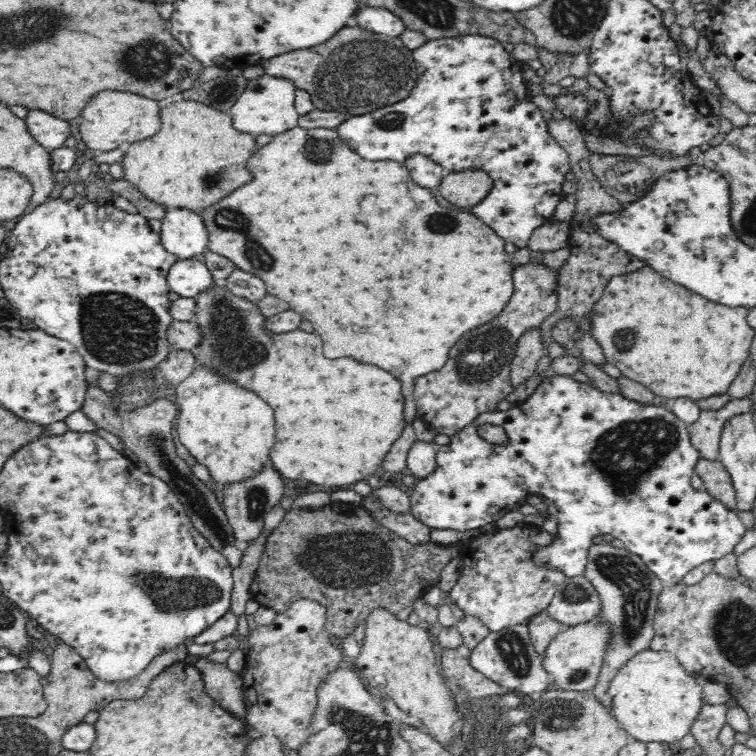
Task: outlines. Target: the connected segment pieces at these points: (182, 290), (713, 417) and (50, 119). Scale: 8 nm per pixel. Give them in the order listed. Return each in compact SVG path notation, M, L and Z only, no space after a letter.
M200 258L178 259L168 272L168 287L180 297L196 298L216 283L210 270Z
M750 397L730 399L720 410L704 410L698 420L687 426L692 446L700 451L701 458L716 460L719 444L726 422L740 414L752 413Z
M29 110L24 118L32 137L36 142L49 150L60 148L72 133L70 123L46 111Z

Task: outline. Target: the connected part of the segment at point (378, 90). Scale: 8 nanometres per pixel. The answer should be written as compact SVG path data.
M354 23L339 30L326 42L306 50L280 54L280 56L262 62L262 67L266 74L288 79L296 85L296 88L308 91L315 110L338 111L346 116L366 114L404 100L411 93L411 88L419 77L413 51L409 50L400 37L378 34Z

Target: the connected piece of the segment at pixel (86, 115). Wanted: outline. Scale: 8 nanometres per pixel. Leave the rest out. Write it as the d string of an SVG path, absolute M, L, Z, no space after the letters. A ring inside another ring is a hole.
M100 92L81 112L82 122L78 126L81 144L99 152L114 150L124 143L132 144L154 136L161 127L160 102L130 92Z

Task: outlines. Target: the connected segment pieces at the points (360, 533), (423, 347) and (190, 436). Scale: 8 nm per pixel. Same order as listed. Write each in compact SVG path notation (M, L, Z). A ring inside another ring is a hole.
M332 501L331 504L320 508L295 508L292 507L283 516L280 524L276 529L272 530L272 534L268 536L266 549L263 551L259 567L257 568L255 578L251 582L250 594L251 598L258 602L261 606L274 609L277 613L283 613L290 608L293 602L300 599L314 600L320 602L326 607L326 622L325 626L327 631L332 635L332 640L340 645L340 641L353 633L354 628L359 625L356 621L363 622L363 618L366 614L370 614L374 609L378 607L384 607L396 615L399 619L407 619L408 615L413 612L412 602L420 599L421 596L429 591L432 587L436 587L441 577L442 569L452 560L452 558L458 558L459 553L465 548L465 544L457 542L451 546L437 546L433 543L425 543L422 545L414 545L404 538L398 536L394 532L388 530L386 526L382 526L377 520L372 518L369 510L366 510L360 504L347 504Z
M298 125L286 132L277 134L248 160L248 170L254 174L254 180L250 184L234 190L228 198L222 198L218 204L209 206L200 212L208 231L208 249L228 258L228 260L234 262L236 267L262 278L268 284L270 294L288 302L292 310L300 312L308 322L312 322L316 334L320 334L322 340L324 340L324 356L326 358L334 360L334 358L350 356L358 362L374 364L374 366L380 366L382 370L396 374L396 378L402 380L402 392L404 392L404 398L406 398L406 404L408 404L406 410L404 410L404 419L408 423L407 426L412 425L412 422L416 421L417 414L416 406L414 406L416 400L412 400L412 386L414 386L412 378L440 370L448 360L450 348L456 346L456 342L466 332L494 320L502 312L502 308L508 304L508 300L514 292L512 255L504 249L504 239L500 238L491 226L482 222L476 215L464 211L464 222L460 222L460 214L462 214L460 208L438 206L432 192L428 188L416 186L416 182L410 178L410 172L400 162L392 162L392 160L382 162L382 170L380 170L380 162L368 162L368 160L360 158L354 150L350 150L346 146L346 142L340 140L340 135L336 129L305 129ZM370 196L374 200L368 200L370 208L364 208L366 204L362 204L362 202L366 202L366 198L370 198ZM436 218L448 220L448 222L438 222L438 226L436 224L432 226L432 222L428 222L428 220L436 220ZM304 240L318 240L318 244L312 246L310 242L304 242Z
M196 365L192 374L178 384L176 390L178 396L178 414L176 431L180 437L180 443L189 450L189 454L197 459L197 462L204 465L217 486L228 483L237 483L248 480L252 476L258 474L258 470L262 470L268 462L270 462L270 448L274 446L274 436L276 436L276 422L274 422L274 410L256 394L240 388L238 384L228 381L228 379L220 376L212 368L206 365Z

